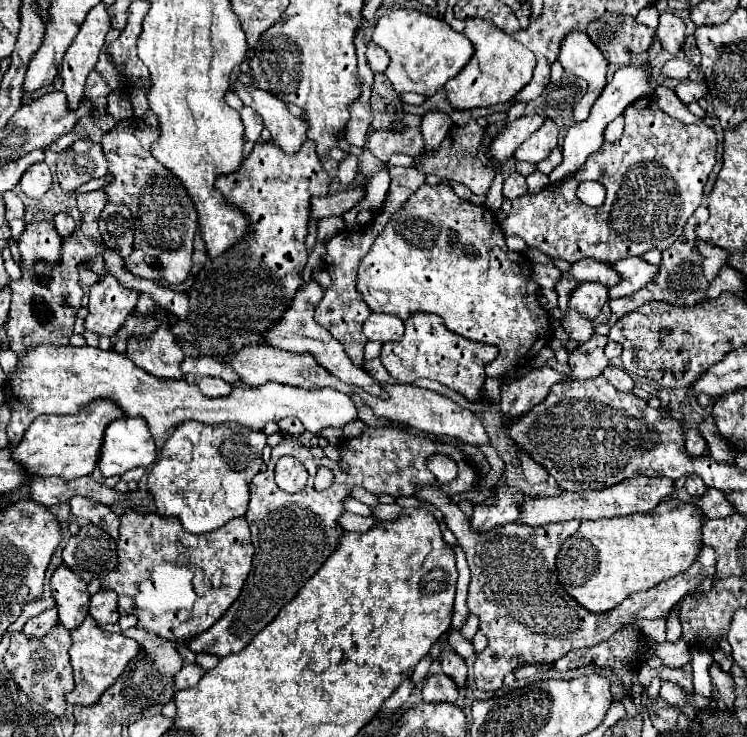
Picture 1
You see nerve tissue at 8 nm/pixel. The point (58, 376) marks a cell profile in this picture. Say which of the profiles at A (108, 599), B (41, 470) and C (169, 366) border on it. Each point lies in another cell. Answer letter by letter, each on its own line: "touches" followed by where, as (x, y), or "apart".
A: apart
B: touches (69, 414)
C: touches (150, 374)

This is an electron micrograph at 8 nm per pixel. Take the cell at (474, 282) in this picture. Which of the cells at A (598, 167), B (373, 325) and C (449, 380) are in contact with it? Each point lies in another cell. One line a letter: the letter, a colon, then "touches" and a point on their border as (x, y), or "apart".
A: touches (502, 229)
B: touches (388, 314)
C: touches (459, 334)

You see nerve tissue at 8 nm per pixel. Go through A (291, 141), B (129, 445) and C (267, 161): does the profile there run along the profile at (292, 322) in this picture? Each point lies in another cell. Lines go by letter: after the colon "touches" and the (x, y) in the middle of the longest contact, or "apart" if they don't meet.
A: apart
B: apart
C: touches (283, 314)

